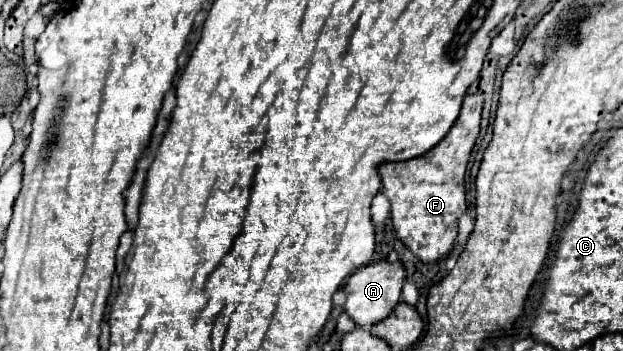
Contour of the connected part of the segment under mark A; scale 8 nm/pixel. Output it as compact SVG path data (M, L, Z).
M386 260L372 262L368 266L360 268L360 272L354 272L348 278L346 286L342 288L346 294L344 312L354 320L356 326L370 328L376 322L384 320L384 316L388 316L400 304L402 284L404 284L404 266L400 262L396 262L396 264L390 264Z

